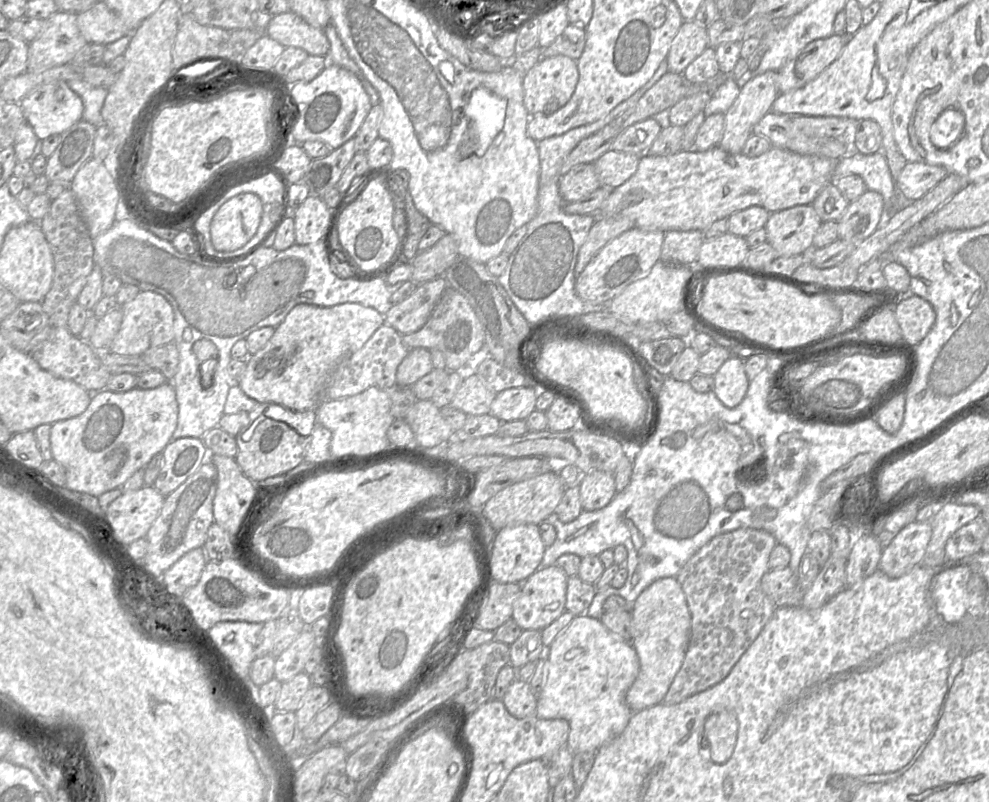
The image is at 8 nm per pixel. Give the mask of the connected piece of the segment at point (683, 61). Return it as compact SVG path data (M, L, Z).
M695 20L684 21L674 37L668 55L668 71L683 74L687 66L709 46L707 27Z

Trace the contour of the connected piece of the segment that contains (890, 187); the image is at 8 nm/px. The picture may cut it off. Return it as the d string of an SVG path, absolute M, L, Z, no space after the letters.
M852 151L837 161L833 179L857 174L862 177L867 190L880 193L885 204L894 211L900 210L914 201L906 200L898 192L897 183L893 181L887 160L882 151L873 154L861 154Z

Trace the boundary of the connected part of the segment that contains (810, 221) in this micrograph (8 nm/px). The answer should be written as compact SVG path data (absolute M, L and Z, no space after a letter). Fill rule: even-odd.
M811 204L770 213L764 226L767 242L775 249L777 256L802 254L813 247L813 238L821 223Z

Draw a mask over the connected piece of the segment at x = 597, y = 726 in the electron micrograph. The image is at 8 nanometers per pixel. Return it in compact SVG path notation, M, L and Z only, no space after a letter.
M586 613L573 618L546 649L547 673L537 699L536 716L540 719L565 719L569 722L567 746L573 755L597 752L620 735L628 725L633 712L626 703L626 694L638 676L638 655L631 645L609 631L600 619Z

